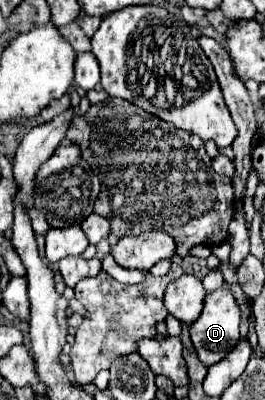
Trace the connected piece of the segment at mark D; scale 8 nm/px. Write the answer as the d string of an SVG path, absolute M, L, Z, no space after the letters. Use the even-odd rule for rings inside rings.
M221 287L205 297L203 313L189 327L193 347L195 347L203 365L211 367L211 365L219 363L223 357L227 357L227 353L239 343L239 323L241 323L241 311L239 311L235 297L229 293L229 289Z

